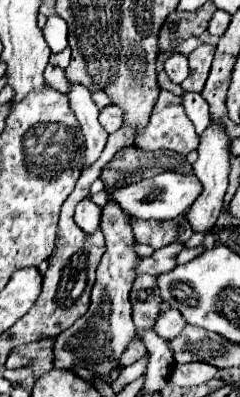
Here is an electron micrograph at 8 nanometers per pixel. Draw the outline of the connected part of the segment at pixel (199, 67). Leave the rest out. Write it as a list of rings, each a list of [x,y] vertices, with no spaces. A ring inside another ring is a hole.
[[[202,43],[200,47],[196,47],[196,49],[192,51],[192,55],[188,57],[188,61],[190,61],[190,75],[188,75],[188,79],[182,83],[182,89],[184,89],[184,91],[202,93],[204,83],[206,83],[208,73],[210,73],[214,49],[216,49],[214,45]]]

